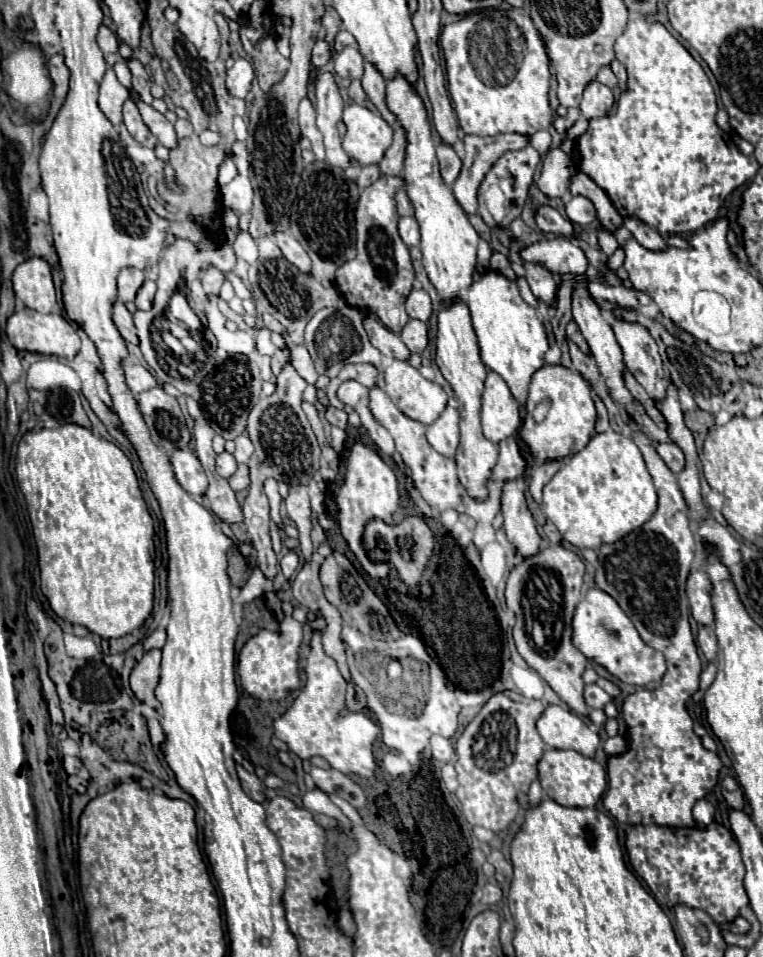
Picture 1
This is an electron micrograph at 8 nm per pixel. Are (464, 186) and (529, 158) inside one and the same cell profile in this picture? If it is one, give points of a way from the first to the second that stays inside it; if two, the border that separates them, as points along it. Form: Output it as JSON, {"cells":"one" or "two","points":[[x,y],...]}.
{"cells":"two","points":[[477,214],[479,187],[481,186],[481,183],[483,182],[483,179],[485,177]]}

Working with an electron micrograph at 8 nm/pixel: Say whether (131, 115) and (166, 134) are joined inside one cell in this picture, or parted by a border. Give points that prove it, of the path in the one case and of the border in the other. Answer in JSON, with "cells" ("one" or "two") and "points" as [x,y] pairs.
{"cells":"two","points":[[130,98],[137,104],[145,125],[158,139],[158,144]]}

